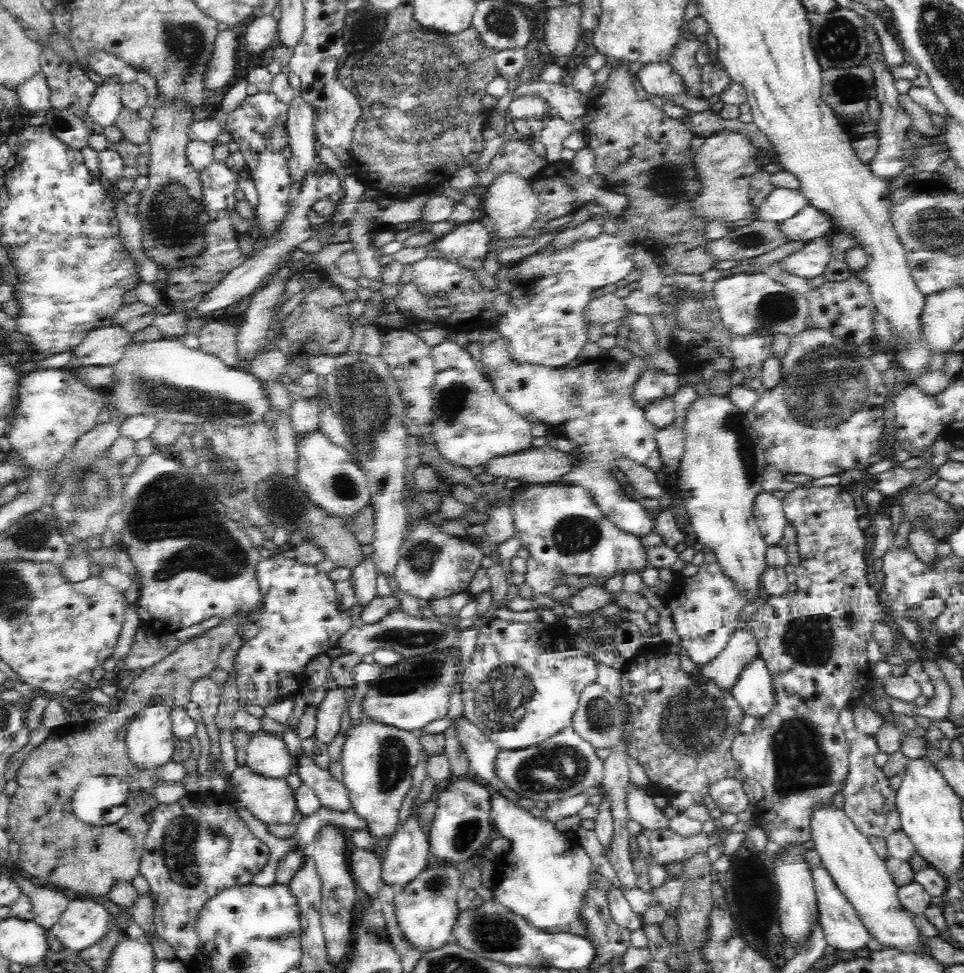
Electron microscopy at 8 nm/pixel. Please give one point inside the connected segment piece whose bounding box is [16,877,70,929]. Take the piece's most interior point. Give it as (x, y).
(48, 905)

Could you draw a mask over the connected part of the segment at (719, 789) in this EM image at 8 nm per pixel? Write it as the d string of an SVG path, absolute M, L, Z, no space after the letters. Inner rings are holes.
M724 778L712 784L709 797L722 813L744 812L752 803L749 802L743 784L735 778Z

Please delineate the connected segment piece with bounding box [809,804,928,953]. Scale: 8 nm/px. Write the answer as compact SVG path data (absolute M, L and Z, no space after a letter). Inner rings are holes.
M833 804L820 805L813 810L809 821L811 840L820 855L821 864L853 905L871 936L882 946L928 953L928 949L922 947L923 935L914 925L912 914L900 905L897 896L899 887L893 882L886 863L877 855L868 837L863 836L851 818L846 816L846 812L834 808Z

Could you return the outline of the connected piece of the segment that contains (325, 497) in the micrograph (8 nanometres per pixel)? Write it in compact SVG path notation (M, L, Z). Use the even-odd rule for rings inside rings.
M315 430L297 442L296 481L306 500L316 505L328 518L352 520L364 506L371 502L366 473L358 467L348 447L340 447L326 438L320 430Z

